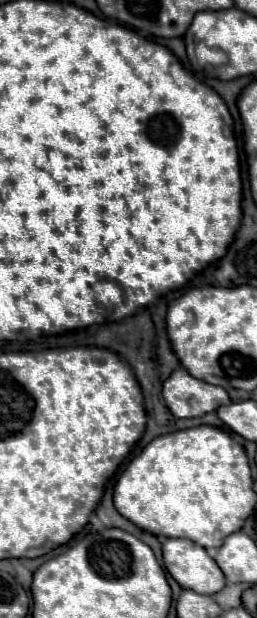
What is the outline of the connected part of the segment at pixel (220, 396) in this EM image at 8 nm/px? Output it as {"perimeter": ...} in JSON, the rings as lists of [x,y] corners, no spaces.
{"perimeter":[[[176,368],[170,374],[170,380],[166,380],[162,388],[162,396],[170,412],[178,418],[204,416],[230,404],[230,396],[224,388],[206,384],[204,380],[190,376],[184,368]]]}

